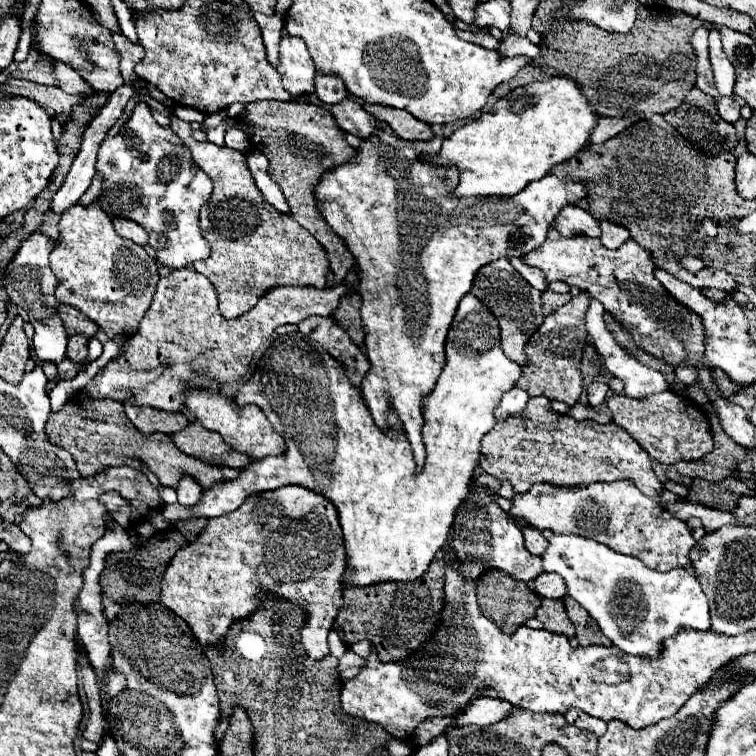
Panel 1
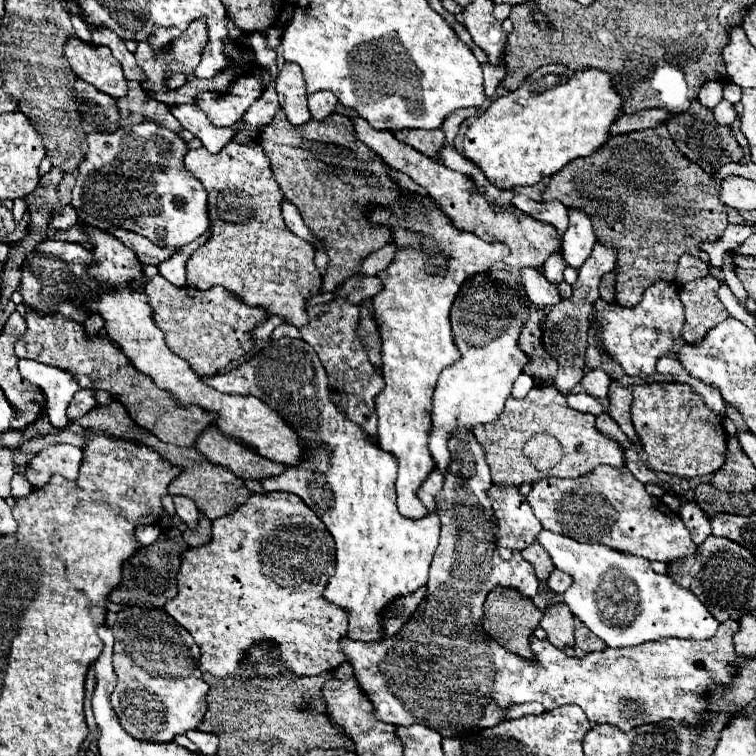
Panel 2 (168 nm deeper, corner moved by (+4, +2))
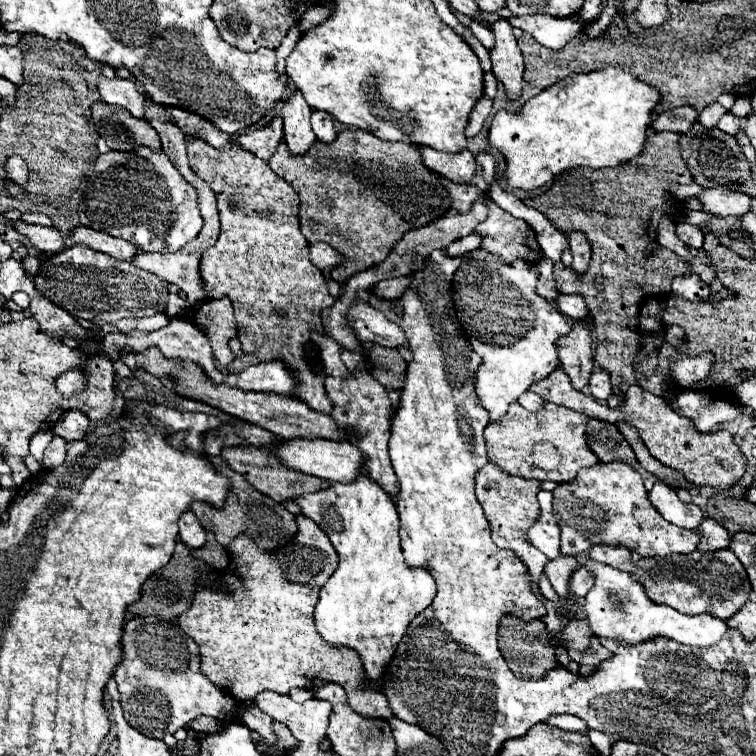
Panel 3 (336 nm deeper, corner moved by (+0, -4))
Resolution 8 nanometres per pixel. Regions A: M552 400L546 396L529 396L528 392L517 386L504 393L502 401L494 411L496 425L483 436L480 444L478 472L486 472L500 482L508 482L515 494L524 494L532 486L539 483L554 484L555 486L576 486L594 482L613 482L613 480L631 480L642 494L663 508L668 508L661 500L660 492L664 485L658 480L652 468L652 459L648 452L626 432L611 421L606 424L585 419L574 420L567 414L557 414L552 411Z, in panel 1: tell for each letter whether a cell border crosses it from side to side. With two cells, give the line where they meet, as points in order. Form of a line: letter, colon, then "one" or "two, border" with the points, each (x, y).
A: two, border (530, 396), (523, 408), (503, 416), (497, 421)

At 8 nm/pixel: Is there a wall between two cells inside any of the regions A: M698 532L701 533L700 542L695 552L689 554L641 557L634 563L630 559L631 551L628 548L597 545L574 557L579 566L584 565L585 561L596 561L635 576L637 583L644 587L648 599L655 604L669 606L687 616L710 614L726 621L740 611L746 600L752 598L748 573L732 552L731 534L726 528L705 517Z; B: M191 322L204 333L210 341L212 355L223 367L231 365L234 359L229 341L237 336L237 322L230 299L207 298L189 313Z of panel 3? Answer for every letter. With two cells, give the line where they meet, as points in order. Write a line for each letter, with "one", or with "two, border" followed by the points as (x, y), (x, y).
A: two, border (696, 549), (700, 551), (730, 549)
B: one

